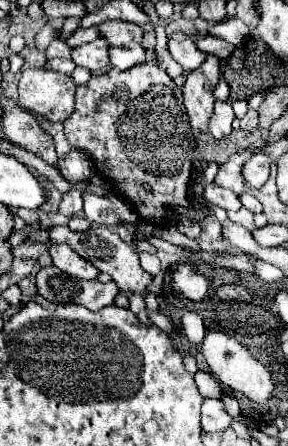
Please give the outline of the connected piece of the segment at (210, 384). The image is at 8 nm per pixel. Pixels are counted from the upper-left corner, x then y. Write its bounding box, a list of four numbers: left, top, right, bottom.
[195,371,223,399]

